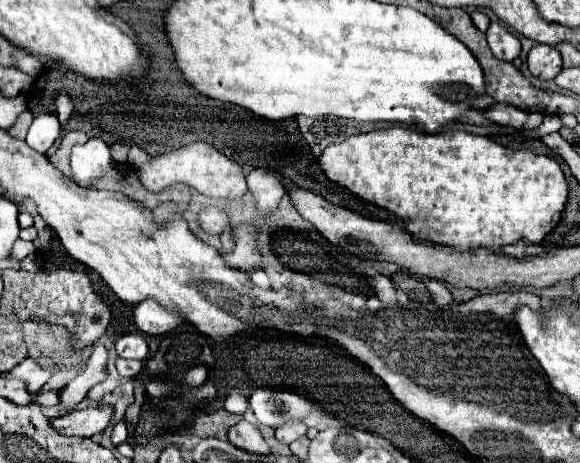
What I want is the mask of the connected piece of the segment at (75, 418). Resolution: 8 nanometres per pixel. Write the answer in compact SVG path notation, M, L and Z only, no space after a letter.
M111 405L101 407L89 407L81 411L71 411L63 417L57 417L51 421L51 425L61 435L77 435L77 437L93 437L95 433L101 433L113 417Z

